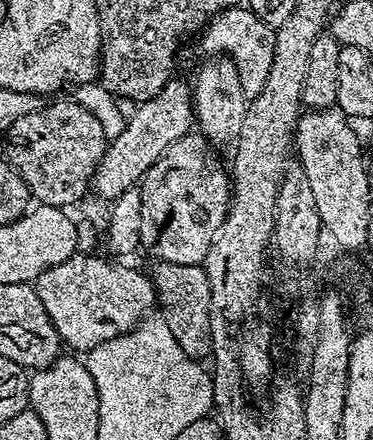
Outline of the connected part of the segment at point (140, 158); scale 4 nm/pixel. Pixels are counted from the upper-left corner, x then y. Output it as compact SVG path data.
M178 78L170 79L160 94L141 101L135 108L138 109L129 113L124 130L107 143L106 152L94 171L93 189L107 200L118 198L126 189L135 187L152 162L156 162L172 142L188 135L196 124L191 85Z

